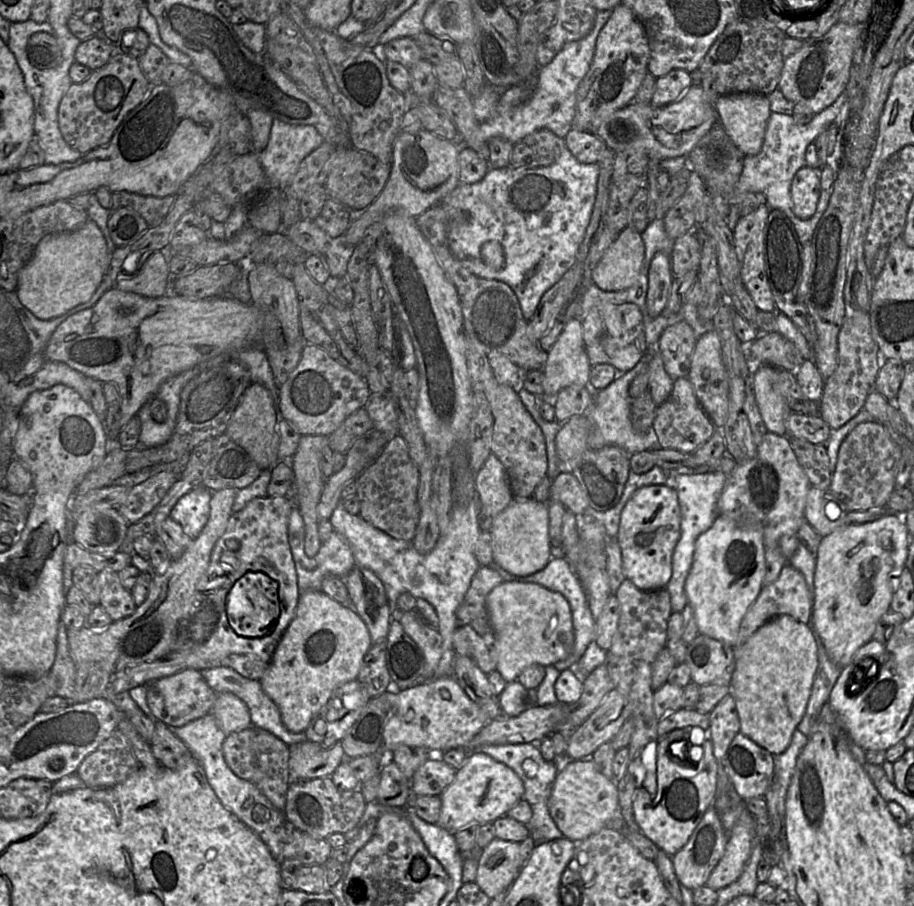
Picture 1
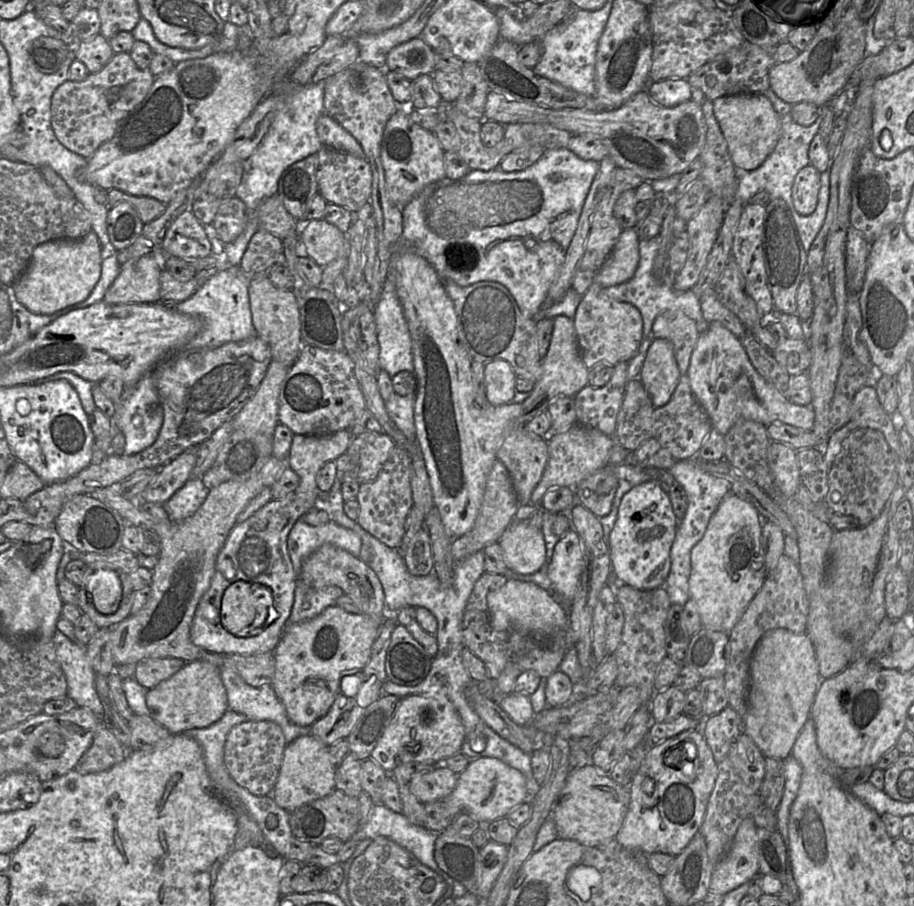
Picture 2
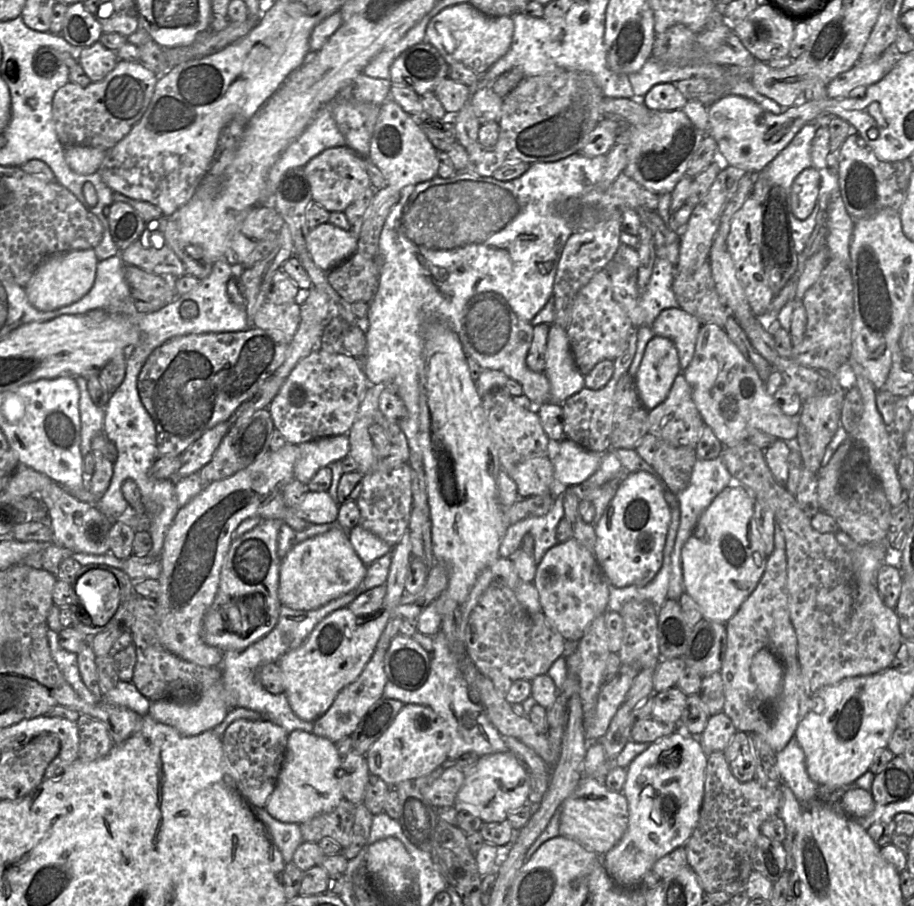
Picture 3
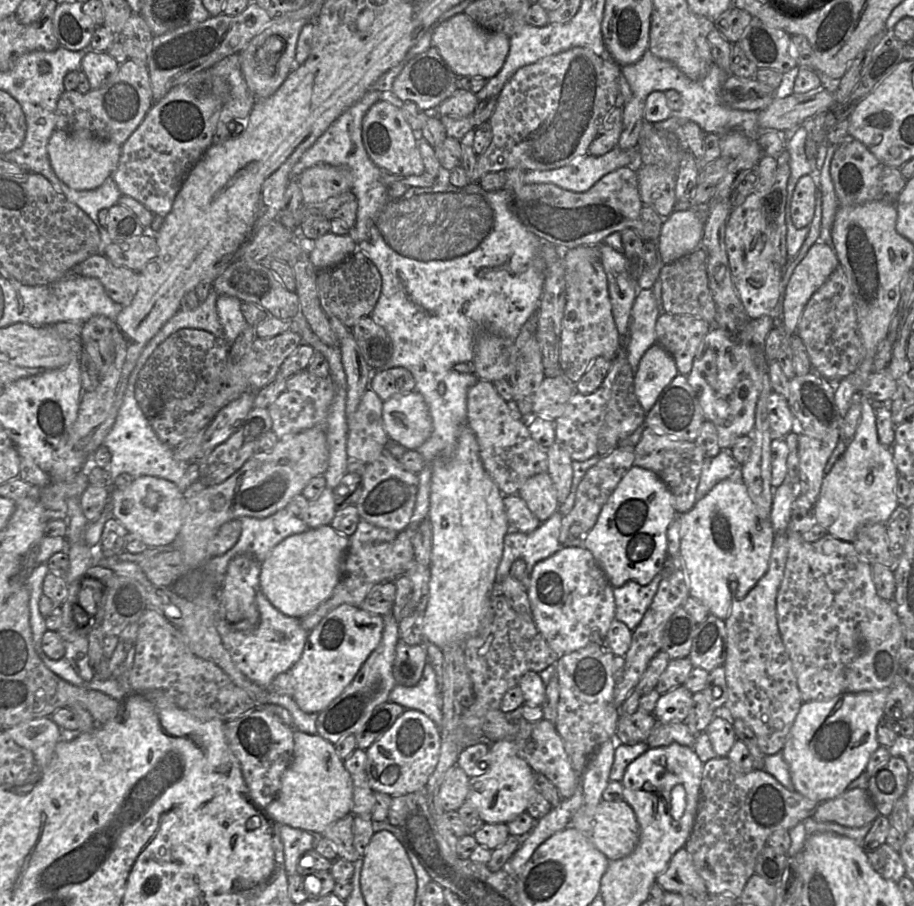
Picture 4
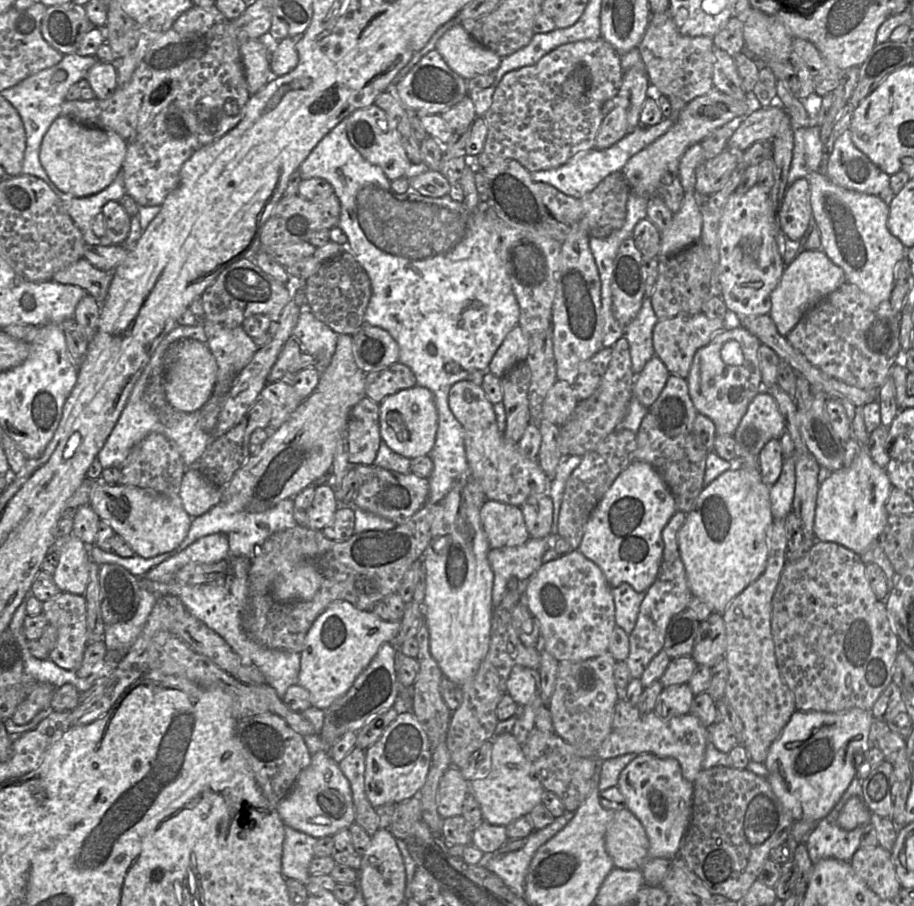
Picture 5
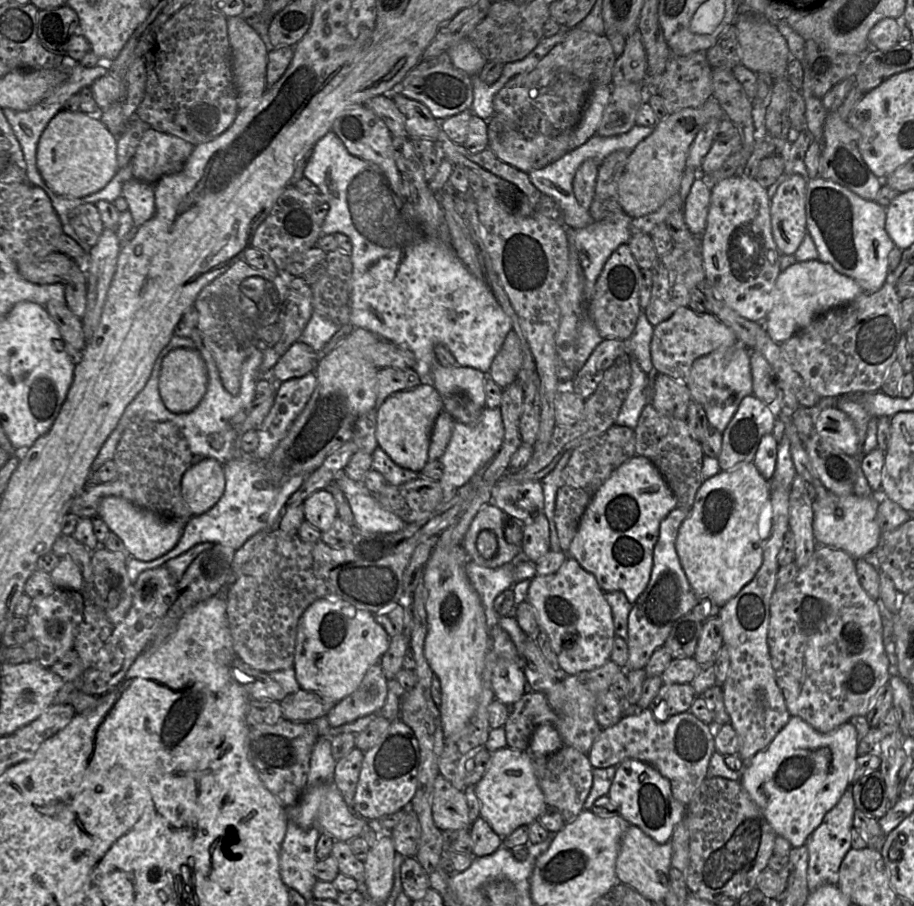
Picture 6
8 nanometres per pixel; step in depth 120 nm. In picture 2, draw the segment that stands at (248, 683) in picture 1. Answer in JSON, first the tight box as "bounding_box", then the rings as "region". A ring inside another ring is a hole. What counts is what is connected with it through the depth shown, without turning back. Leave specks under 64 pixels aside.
{"bounding_box":[219,668,310,744],"region":[[[219,668],[229,709],[243,714],[251,721],[272,721],[278,724],[287,744],[310,734],[310,726],[300,726],[290,721],[283,703],[271,685],[253,687],[233,669]]]}

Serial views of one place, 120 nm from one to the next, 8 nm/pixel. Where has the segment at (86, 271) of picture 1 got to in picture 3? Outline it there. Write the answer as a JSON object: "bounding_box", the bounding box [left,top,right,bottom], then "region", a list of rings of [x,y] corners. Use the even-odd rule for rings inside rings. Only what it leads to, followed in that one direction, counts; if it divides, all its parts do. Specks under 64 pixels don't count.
{"bounding_box":[24,249,98,311],"region":[[[95,249],[58,253],[46,257],[24,288],[28,301],[40,311],[52,311],[75,303],[92,288],[98,260]]]}

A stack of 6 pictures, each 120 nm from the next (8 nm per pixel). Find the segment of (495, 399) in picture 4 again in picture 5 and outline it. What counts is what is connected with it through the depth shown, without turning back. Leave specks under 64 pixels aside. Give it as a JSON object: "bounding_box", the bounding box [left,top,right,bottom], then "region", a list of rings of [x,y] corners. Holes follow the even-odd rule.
{"bounding_box":[448,380,548,507],"region":[[[469,380],[456,382],[449,390],[448,404],[465,431],[469,473],[481,485],[488,500],[521,507],[531,496],[548,494],[548,476],[536,459],[520,453],[518,443],[506,440],[498,428],[494,404],[489,401],[482,386]]]}

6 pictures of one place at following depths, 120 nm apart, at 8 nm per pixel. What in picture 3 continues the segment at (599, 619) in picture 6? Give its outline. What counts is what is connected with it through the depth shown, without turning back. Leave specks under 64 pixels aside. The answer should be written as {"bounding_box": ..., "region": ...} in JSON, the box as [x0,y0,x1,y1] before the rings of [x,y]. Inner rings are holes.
{"bounding_box":[533,538,609,643],"region":[[[575,538],[558,542],[549,549],[537,566],[533,584],[538,590],[542,612],[568,643],[578,643],[588,626],[608,610],[609,589],[595,556]]]}

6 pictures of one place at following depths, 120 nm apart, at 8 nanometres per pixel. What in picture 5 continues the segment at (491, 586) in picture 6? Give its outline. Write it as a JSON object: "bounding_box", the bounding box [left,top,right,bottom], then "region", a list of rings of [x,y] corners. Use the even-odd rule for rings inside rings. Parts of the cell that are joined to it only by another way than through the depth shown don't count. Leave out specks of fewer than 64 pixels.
{"bounding_box":[488,536,554,607],"region":[[[554,536],[531,538],[520,546],[490,549],[488,561],[493,571],[492,606],[499,607],[507,584],[513,577],[519,581],[530,579],[542,565],[544,554],[552,548]]]}

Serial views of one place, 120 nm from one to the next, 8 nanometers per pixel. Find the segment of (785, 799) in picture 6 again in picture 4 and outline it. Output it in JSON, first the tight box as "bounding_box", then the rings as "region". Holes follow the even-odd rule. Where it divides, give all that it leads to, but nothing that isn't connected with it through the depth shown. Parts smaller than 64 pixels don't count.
{"bounding_box":[781,689,889,803],"region":[[[889,689],[844,693],[828,700],[802,702],[781,750],[796,792],[822,803],[840,796],[864,772],[869,758],[880,746],[877,741],[877,725],[883,717],[888,692]]]}

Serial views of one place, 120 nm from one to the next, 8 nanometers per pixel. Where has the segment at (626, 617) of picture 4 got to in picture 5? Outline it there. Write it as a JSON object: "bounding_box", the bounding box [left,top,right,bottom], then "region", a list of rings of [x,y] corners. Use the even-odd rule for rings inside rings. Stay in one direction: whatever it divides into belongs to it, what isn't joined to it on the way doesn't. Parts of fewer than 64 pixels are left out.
{"bounding_box":[611,583,646,635],"region":[[[622,583],[611,590],[615,605],[615,623],[629,635],[635,627],[646,591],[636,592],[628,583]]]}

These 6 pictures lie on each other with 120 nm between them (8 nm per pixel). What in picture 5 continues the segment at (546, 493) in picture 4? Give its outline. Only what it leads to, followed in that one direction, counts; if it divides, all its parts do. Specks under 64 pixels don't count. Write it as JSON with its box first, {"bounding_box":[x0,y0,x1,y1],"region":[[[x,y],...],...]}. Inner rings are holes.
{"bounding_box":[522,494,553,538],"region":[[[549,494],[529,497],[522,505],[525,524],[531,538],[545,538],[551,533],[553,502]]]}

